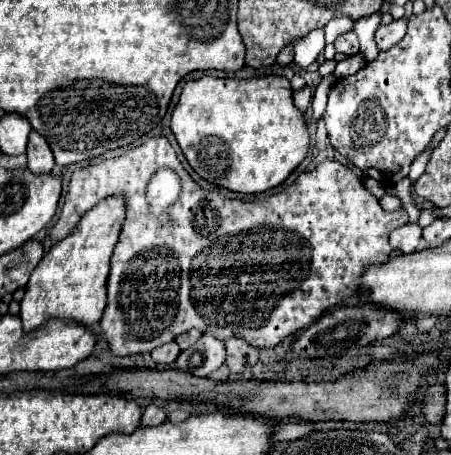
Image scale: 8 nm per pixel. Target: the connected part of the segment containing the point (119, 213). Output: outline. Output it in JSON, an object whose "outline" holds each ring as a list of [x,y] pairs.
{"outline":[[[109,197],[85,213],[85,217],[67,239],[49,249],[49,253],[31,273],[31,279],[25,287],[19,313],[25,333],[35,331],[49,319],[75,321],[85,327],[93,327],[101,319],[107,303],[105,281],[109,275],[109,259],[123,227],[123,219],[123,199]]]}

